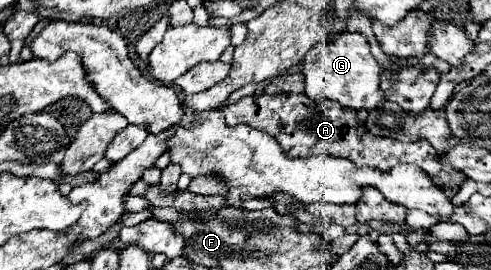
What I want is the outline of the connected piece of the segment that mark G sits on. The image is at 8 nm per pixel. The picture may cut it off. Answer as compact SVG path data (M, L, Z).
M346 31L334 43L316 43L306 53L302 73L306 77L306 95L314 101L334 99L342 107L350 107L354 111L370 111L386 103L386 97L382 97L380 89L380 65L372 57L370 45L360 33Z

